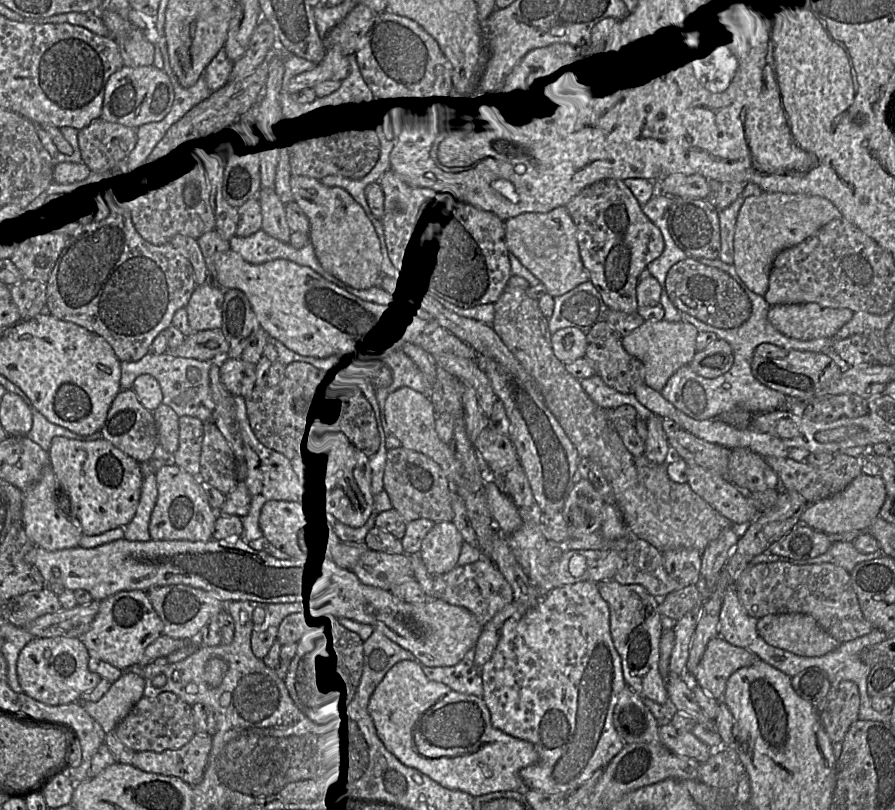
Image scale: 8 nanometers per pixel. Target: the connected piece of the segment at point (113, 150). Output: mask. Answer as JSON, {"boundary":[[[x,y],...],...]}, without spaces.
{"boundary":[[[96,119],[78,130],[82,162],[91,171],[117,168],[137,142],[137,129]]]}

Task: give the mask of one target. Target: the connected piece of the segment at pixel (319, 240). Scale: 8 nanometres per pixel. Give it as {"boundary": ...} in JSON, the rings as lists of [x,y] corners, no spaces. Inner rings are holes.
{"boundary":[[[292,175],[294,202],[309,219],[308,239],[323,269],[356,289],[379,285],[382,275],[382,253],[376,230],[362,207],[344,189],[329,187],[321,180]]]}

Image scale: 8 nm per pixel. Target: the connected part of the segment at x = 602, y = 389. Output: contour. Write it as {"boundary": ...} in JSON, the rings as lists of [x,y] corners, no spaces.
{"boundary":[[[597,374],[580,380],[580,383],[591,400],[601,408],[616,409],[622,405],[631,405],[636,409],[638,418],[643,420],[647,420],[654,414],[643,406],[633,394],[623,394],[616,391]]]}

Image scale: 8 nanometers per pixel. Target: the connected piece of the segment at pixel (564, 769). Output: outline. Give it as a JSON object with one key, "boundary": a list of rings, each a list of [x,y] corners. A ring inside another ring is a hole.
{"boundary":[[[580,581],[551,590],[536,606],[528,609],[515,624],[506,627],[490,659],[481,668],[481,676],[483,681],[481,697],[489,709],[492,725],[510,736],[532,743],[538,752],[538,761],[520,771],[520,777],[527,790],[557,793],[573,789],[586,781],[595,771],[604,768],[624,746],[613,724],[613,712],[619,694],[627,684],[623,677],[621,657],[611,637],[609,607],[601,597],[596,582]]]}

